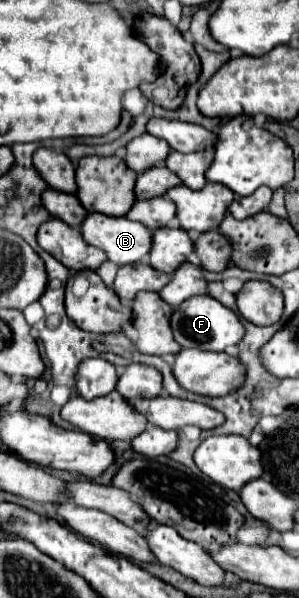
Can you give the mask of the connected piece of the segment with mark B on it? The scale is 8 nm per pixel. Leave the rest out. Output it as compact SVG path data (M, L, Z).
M89 213L79 231L89 245L103 249L117 265L143 261L151 251L151 231L127 217Z

